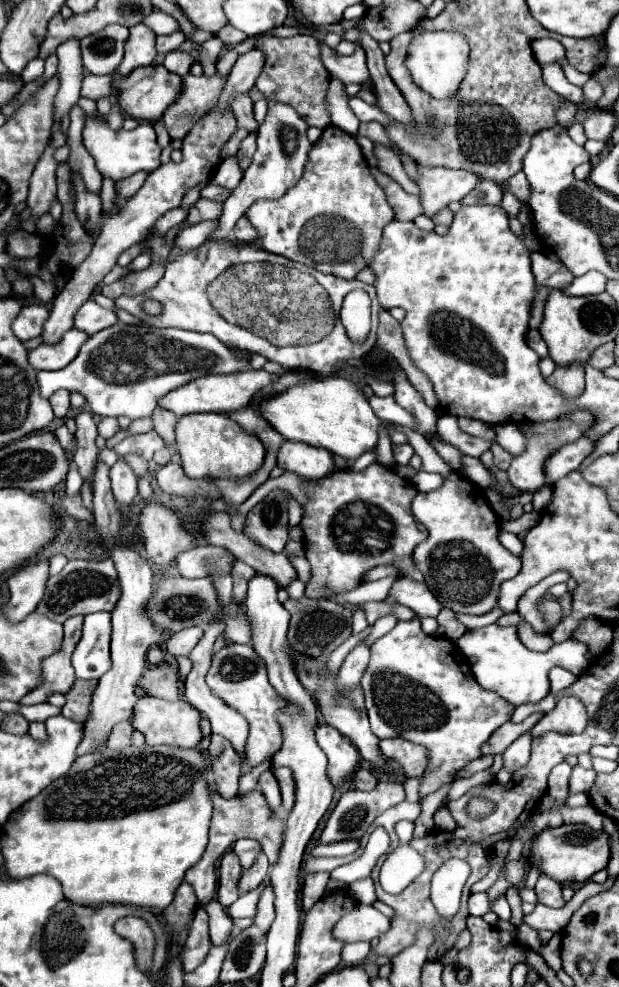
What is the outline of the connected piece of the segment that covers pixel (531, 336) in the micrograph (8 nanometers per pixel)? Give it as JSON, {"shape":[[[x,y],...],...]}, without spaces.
{"shape":[[[530,330],[530,332],[528,332],[528,344],[530,344],[530,348],[532,348],[540,358],[546,358],[546,356],[548,356],[548,346],[546,346],[546,342],[542,340],[542,336],[540,336],[538,330]]]}

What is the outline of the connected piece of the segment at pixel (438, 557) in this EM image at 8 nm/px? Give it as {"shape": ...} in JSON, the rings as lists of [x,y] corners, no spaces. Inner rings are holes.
{"shape":[[[396,426],[396,430],[408,434],[410,444],[422,458],[422,468],[426,472],[438,472],[444,476],[444,484],[440,488],[426,494],[420,492],[412,502],[414,516],[426,526],[430,534],[428,540],[416,546],[414,552],[414,560],[418,570],[424,574],[424,582],[452,612],[490,612],[498,602],[500,584],[520,572],[520,558],[498,542],[500,516],[492,510],[488,500],[484,500],[482,490],[466,476],[450,468],[432,448],[432,444],[424,440],[424,436],[404,426]]]}

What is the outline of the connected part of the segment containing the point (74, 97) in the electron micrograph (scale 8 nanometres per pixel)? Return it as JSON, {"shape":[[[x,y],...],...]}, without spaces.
{"shape":[[[70,38],[62,42],[56,50],[58,56],[58,80],[60,88],[54,100],[54,126],[52,132],[60,130],[62,116],[72,110],[72,106],[80,98],[80,86],[84,78],[84,68],[82,68],[82,56],[80,56],[80,40]]]}

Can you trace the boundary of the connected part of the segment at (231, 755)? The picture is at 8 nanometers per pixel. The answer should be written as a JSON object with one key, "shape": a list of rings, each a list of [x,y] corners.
{"shape":[[[212,734],[212,744],[208,750],[214,756],[212,772],[214,772],[214,780],[220,796],[234,798],[238,794],[238,778],[240,778],[240,766],[242,766],[240,754],[234,750],[230,740],[226,740],[220,734]]]}

